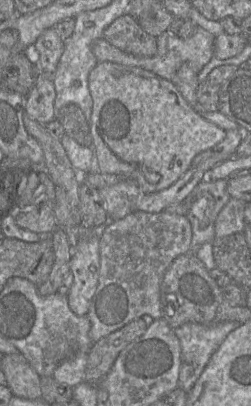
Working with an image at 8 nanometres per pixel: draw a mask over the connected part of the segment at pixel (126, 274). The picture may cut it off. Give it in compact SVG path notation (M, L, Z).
M135 211L105 228L100 236L98 286L87 313L93 343L144 315L162 318L160 287L164 274L178 256L190 251L191 240L190 221L170 212Z

